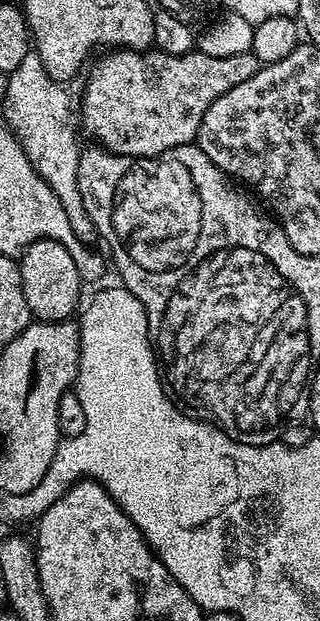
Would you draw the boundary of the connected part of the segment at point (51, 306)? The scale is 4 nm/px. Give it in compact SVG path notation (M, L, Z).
M52 239L32 242L22 250L18 270L24 287L24 303L28 303L31 318L53 323L71 320L79 312L84 283L80 279L80 271L76 271L72 255L68 255L68 250L60 247L60 243Z

